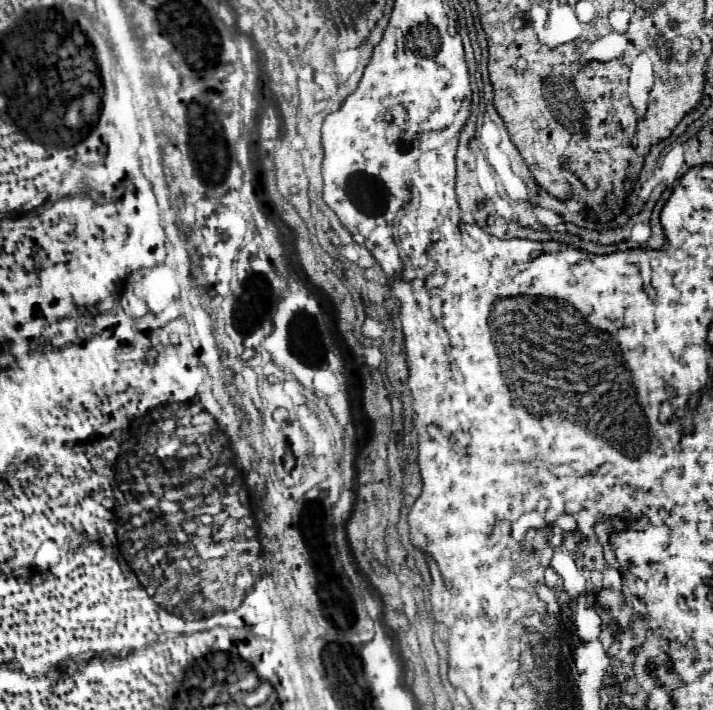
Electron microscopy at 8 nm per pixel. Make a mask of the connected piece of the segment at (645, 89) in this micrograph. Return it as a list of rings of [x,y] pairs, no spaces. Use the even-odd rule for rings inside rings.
[[[643,58],[635,61],[624,60],[629,65],[628,97],[635,109],[637,117],[642,118],[647,108],[649,93],[654,83],[653,67]]]

